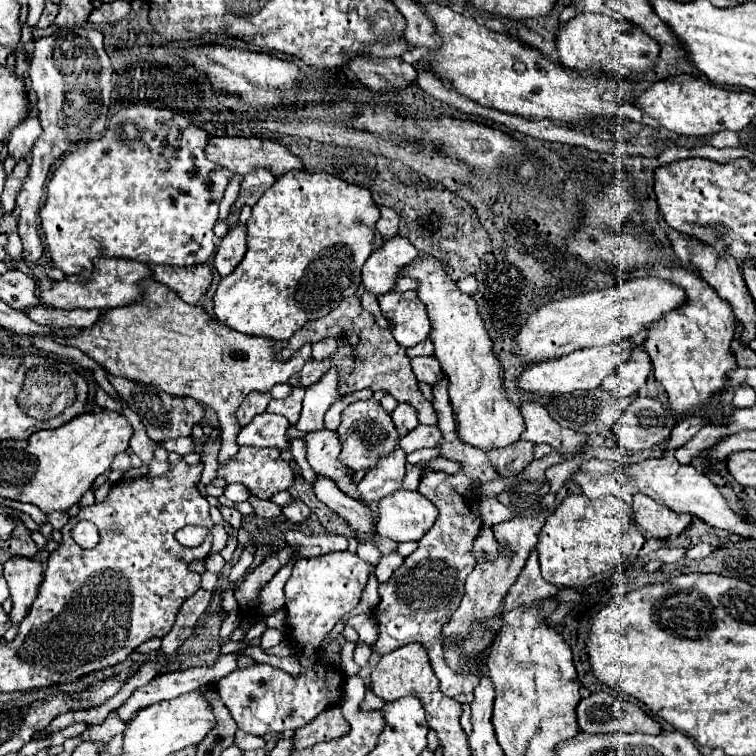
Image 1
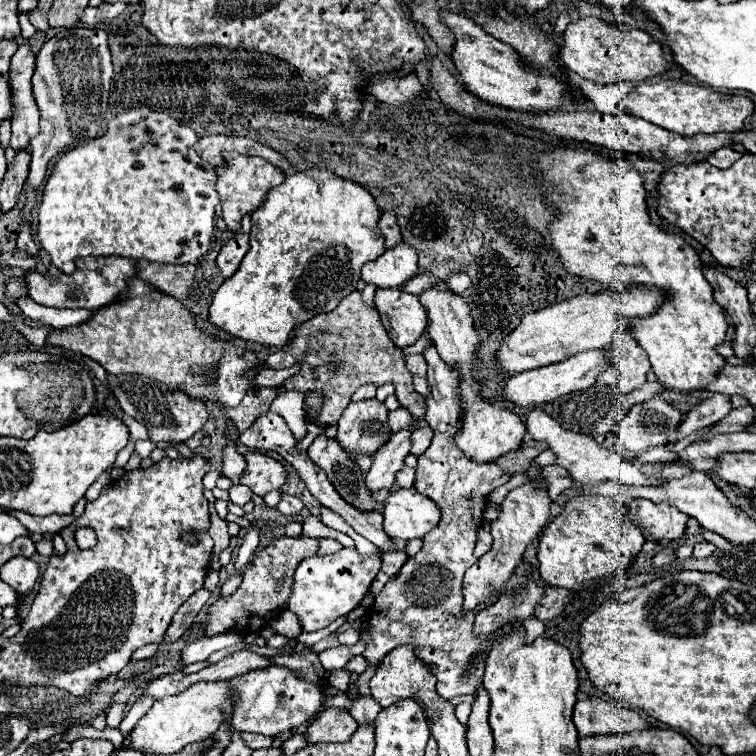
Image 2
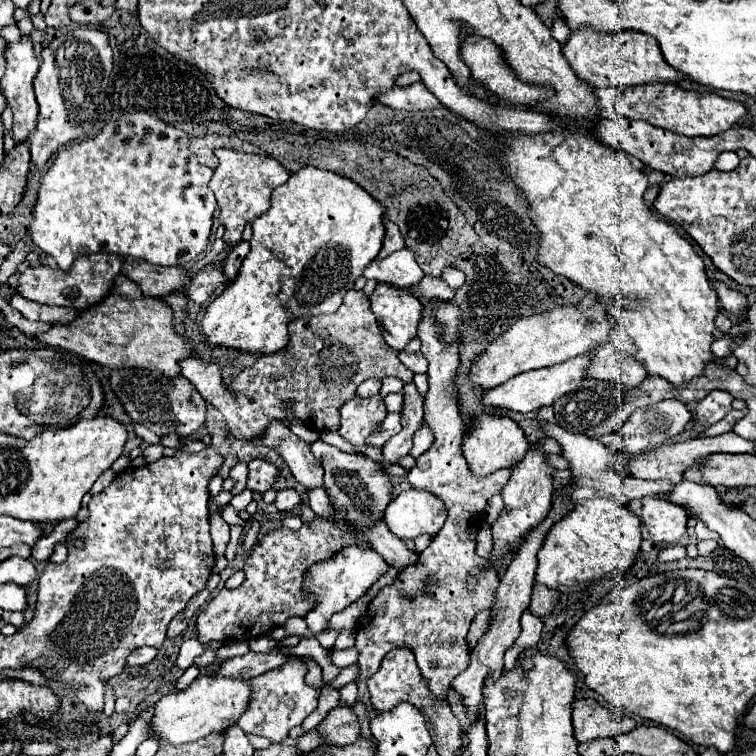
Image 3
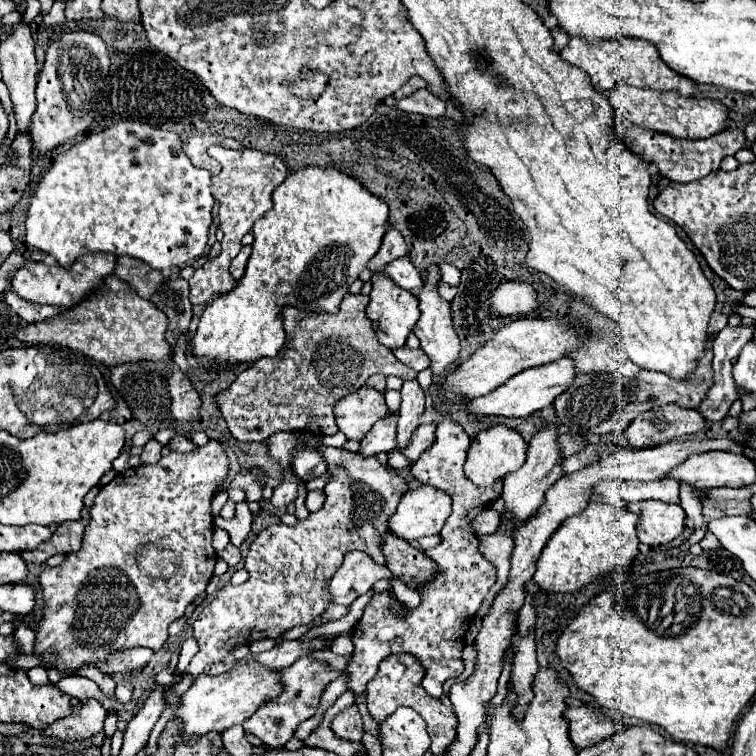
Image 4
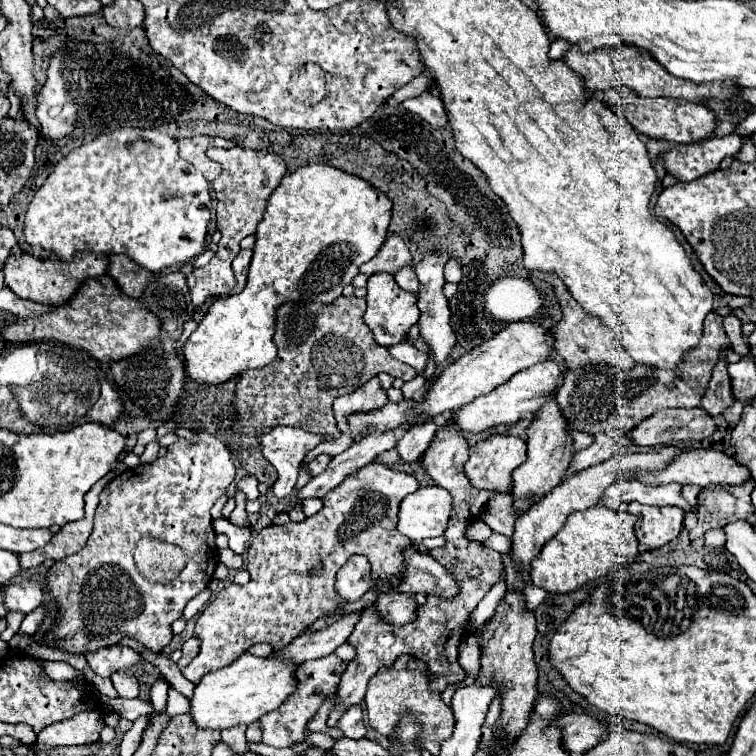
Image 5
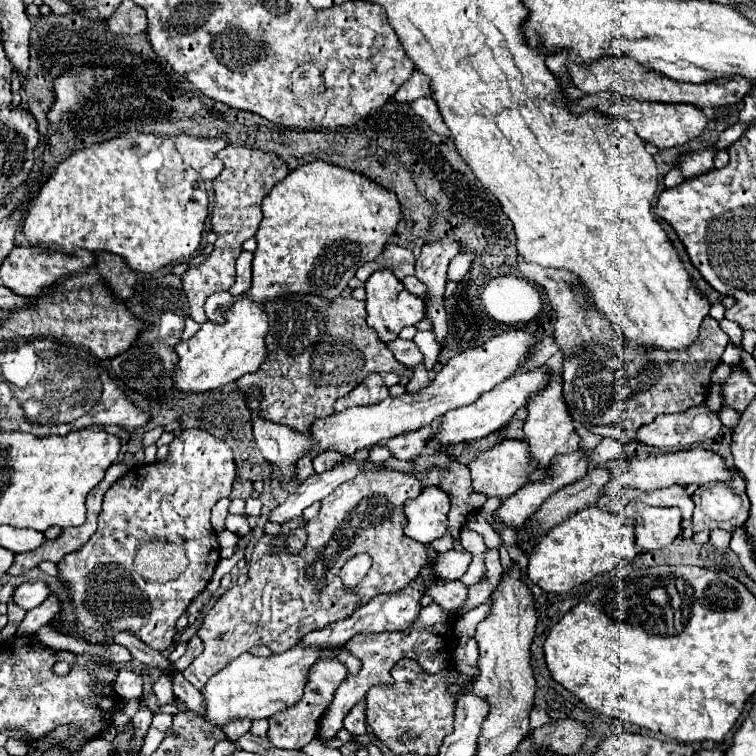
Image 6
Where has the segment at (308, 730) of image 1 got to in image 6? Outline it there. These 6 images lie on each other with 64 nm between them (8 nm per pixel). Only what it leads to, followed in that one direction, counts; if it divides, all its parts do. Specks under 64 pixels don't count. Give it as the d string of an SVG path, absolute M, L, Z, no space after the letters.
M356 705L344 718L344 728L354 736L362 736L362 734L366 734L366 722L364 720L366 720L364 705Z

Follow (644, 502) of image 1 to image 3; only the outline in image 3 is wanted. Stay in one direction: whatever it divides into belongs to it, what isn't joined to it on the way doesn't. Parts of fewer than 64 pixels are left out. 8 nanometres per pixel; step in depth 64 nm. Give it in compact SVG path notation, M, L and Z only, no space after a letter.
M642 498L636 504L636 516L642 522L642 534L644 538L650 538L654 544L674 544L686 534L686 522L688 522L688 512L668 500L660 498Z

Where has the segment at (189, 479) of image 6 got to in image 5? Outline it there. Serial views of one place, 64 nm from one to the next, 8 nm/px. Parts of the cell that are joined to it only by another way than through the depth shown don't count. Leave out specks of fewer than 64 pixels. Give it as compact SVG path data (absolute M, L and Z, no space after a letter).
M198 432L200 442L190 444L180 438L168 448L164 458L122 472L102 490L94 514L94 530L86 546L58 560L46 574L48 594L58 602L58 616L46 630L44 646L84 656L116 646L124 638L134 638L152 652L160 652L170 642L172 622L182 616L186 602L208 586L216 570L218 548L214 546L210 508L234 480L228 448L216 436Z

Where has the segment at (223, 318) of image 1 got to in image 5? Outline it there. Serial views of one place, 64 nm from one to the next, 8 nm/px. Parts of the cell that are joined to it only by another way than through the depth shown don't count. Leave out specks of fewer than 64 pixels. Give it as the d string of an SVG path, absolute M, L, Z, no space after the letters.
M308 164L286 174L272 192L264 218L256 228L254 256L248 268L248 280L242 292L222 296L208 306L198 328L184 344L184 366L190 378L206 384L220 384L250 368L262 368L276 358L276 310L288 300L320 302L330 306L358 274L360 264L368 262L380 250L388 226L392 204L388 196L376 192L368 182L324 164Z

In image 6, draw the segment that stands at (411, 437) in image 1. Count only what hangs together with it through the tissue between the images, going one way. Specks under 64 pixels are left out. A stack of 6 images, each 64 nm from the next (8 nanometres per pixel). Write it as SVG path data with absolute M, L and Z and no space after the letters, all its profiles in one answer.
M422 426L418 430L412 430L412 432L406 432L406 434L400 434L396 438L390 438L388 440L388 448L392 452L394 458L398 460L406 460L406 462L412 462L420 456L420 452L426 448L430 436L434 434L432 426Z

